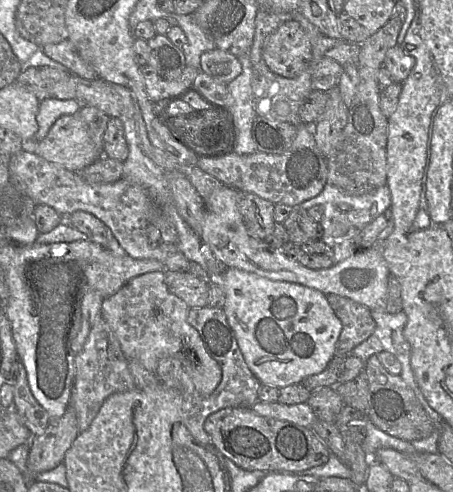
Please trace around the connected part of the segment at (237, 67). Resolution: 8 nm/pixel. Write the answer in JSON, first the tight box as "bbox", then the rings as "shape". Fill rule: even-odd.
{"bbox":[200,48,242,84],"shape":[[[214,48],[201,55],[200,70],[215,81],[228,84],[242,72],[242,66],[233,54]]]}

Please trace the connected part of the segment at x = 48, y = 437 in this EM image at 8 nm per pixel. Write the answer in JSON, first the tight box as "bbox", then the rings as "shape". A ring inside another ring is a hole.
{"bbox":[27,404,78,476],"shape":[[[69,404],[59,419],[50,421],[43,434],[31,438],[27,460],[29,474],[35,476],[61,464],[78,434],[76,411]]]}

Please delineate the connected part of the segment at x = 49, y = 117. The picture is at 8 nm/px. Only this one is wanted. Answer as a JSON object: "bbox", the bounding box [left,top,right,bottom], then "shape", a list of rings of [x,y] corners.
{"bbox":[33,98,83,144],"shape":[[[47,98],[39,102],[39,110],[36,116],[38,131],[33,138],[33,144],[42,141],[47,136],[58,118],[64,115],[76,114],[83,106],[76,99]]]}

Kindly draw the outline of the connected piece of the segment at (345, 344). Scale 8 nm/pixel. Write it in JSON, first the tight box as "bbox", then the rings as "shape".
{"bbox":[327,294,376,355],"shape":[[[330,294],[327,300],[342,323],[336,355],[351,355],[353,349],[368,339],[376,329],[371,311],[344,296]]]}

